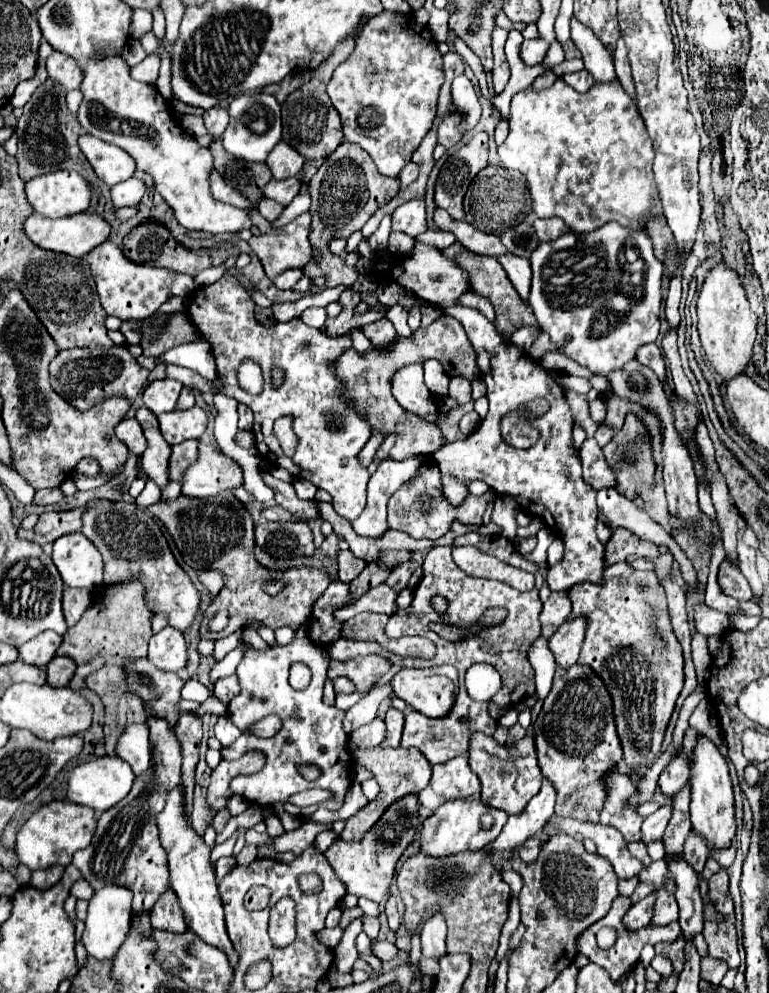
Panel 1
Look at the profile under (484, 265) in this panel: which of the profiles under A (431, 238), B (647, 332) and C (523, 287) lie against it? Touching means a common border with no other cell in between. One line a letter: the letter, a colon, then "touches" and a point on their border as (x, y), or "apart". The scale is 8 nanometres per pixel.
A: touches (449, 245)
B: touches (533, 313)
C: touches (509, 279)

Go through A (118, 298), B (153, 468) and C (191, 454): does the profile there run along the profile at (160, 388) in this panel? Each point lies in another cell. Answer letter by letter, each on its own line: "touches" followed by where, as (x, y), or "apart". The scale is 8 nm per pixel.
A: apart
B: touches (150, 410)
C: apart

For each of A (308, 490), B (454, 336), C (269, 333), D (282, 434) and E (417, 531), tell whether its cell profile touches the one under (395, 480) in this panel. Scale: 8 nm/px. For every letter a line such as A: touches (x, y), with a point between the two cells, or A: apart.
A: apart
B: touches (408, 455)
C: touches (366, 499)
D: apart
E: touches (395, 491)

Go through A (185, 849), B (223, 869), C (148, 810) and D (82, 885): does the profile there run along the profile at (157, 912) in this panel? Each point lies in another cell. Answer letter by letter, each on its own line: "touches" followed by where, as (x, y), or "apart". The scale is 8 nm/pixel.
A: touches (179, 905)
B: apart
C: touches (157, 899)
D: apart

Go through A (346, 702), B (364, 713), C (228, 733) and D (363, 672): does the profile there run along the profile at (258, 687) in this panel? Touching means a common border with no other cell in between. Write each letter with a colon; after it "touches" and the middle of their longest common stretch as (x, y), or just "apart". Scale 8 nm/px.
A: touches (340, 708)
B: touches (344, 724)
C: touches (236, 727)
D: touches (328, 669)

